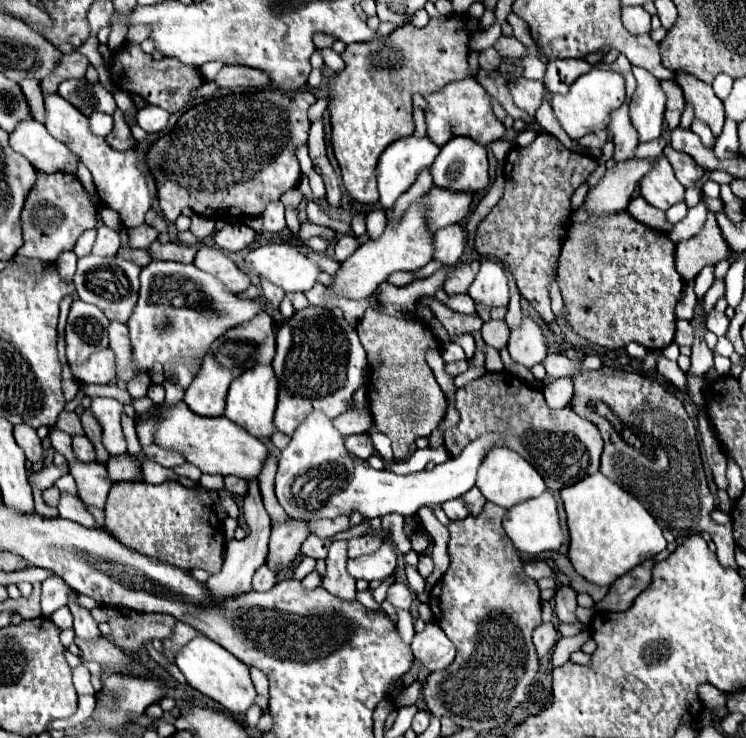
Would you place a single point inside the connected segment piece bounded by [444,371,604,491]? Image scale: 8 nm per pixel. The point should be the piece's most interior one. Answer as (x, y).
(564, 448)

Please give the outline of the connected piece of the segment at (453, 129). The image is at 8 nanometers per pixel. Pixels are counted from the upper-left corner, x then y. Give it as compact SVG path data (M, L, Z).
M462 79L446 85L438 93L432 93L426 97L426 123L428 123L428 137L438 145L444 147L452 137L466 135L474 139L480 145L488 145L496 139L502 139L506 133L506 127L496 119L492 111L492 97L490 93L476 81L476 79Z

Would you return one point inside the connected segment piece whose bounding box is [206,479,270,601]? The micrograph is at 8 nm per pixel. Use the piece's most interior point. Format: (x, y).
(243, 557)

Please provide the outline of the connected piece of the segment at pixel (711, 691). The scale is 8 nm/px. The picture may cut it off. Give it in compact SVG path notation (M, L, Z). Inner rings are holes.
M702 685L700 687L700 699L706 707L710 709L718 709L718 707L726 707L726 693L718 691L712 685Z

